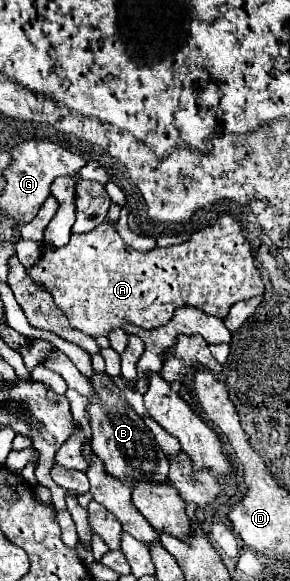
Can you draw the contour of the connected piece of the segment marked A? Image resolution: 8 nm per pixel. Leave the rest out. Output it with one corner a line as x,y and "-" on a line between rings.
222,214
212,226
192,234
192,238
184,244
154,248
150,252
138,252
126,246
116,232
116,226
110,222
102,222
92,232
72,234
70,242
62,248
42,246
40,258
34,266
26,268
26,272
36,284
52,294
56,306
70,320
70,326
90,336
104,336
114,328
122,328
122,324
134,324
144,330
154,330
168,324
174,310
182,306
194,306
210,316
224,320
236,302
262,296
266,290
262,276
254,264
252,246
246,240
240,224
230,214

